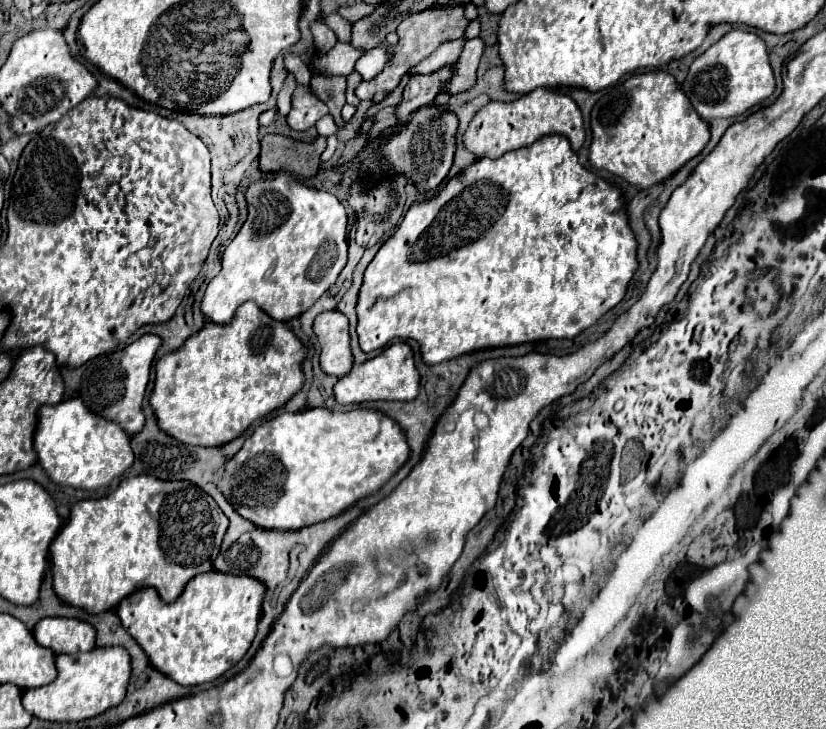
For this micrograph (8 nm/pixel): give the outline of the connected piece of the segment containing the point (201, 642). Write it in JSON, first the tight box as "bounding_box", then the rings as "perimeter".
{"bounding_box":[117,570,265,686],"perimeter":[[[213,570],[213,572],[197,574],[193,580],[189,580],[181,596],[173,602],[161,602],[159,594],[153,588],[135,590],[133,594],[121,600],[121,604],[117,606],[117,616],[121,618],[131,638],[149,656],[149,662],[155,670],[169,676],[181,686],[193,686],[193,684],[203,684],[219,678],[245,656],[245,652],[249,650],[257,634],[263,594],[265,594],[265,586],[261,586],[261,582],[257,582],[255,578],[221,574]]]}

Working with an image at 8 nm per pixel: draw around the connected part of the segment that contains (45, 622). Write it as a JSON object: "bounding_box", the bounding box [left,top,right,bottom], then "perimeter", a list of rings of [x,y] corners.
{"bounding_box":[33,618,95,654],"perimeter":[[[43,618],[33,628],[35,642],[55,654],[89,652],[95,648],[95,630],[75,618]]]}

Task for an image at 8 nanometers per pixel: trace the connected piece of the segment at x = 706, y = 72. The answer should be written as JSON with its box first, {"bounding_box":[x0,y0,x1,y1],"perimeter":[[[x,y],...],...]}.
{"bounding_box":[681,28,775,120],"perimeter":[[[733,28],[699,58],[695,58],[681,90],[703,120],[733,118],[743,114],[757,102],[769,98],[775,90],[775,78],[769,66],[765,42],[753,32]]]}

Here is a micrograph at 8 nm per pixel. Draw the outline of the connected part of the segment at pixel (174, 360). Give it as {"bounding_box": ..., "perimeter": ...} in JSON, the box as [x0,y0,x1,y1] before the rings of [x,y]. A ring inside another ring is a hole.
{"bounding_box":[149,302,303,446],"perimeter":[[[245,302],[229,324],[205,322],[205,326],[189,336],[181,348],[159,358],[155,366],[155,388],[149,404],[155,410],[157,424],[169,436],[185,444],[221,446],[229,442],[229,438],[241,436],[255,420],[275,408],[281,408],[289,398],[293,398],[303,384],[303,356],[303,344],[283,322],[269,318],[255,302]]]}

